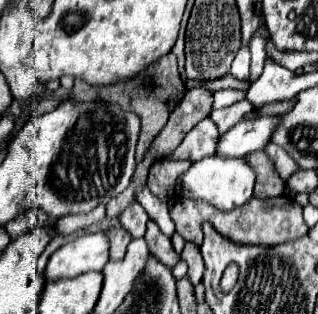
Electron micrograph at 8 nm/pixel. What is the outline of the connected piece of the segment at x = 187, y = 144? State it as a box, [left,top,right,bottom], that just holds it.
[169,118,217,162]

